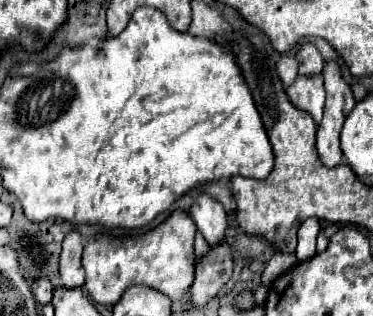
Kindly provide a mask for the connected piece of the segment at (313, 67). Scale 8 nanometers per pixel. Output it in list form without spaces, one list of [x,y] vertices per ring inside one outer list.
[[[314,44],[300,46],[300,50],[296,52],[296,60],[300,62],[298,74],[320,74],[322,72],[324,60],[322,60],[320,52],[316,52]]]

